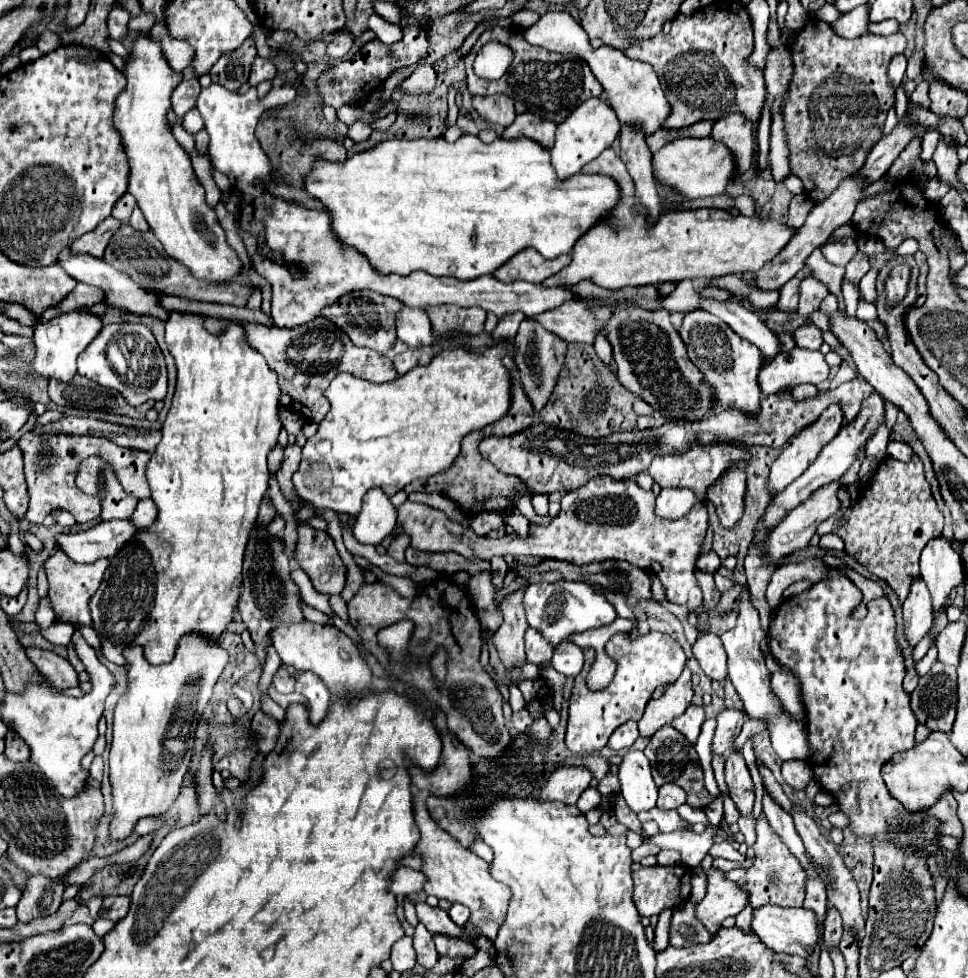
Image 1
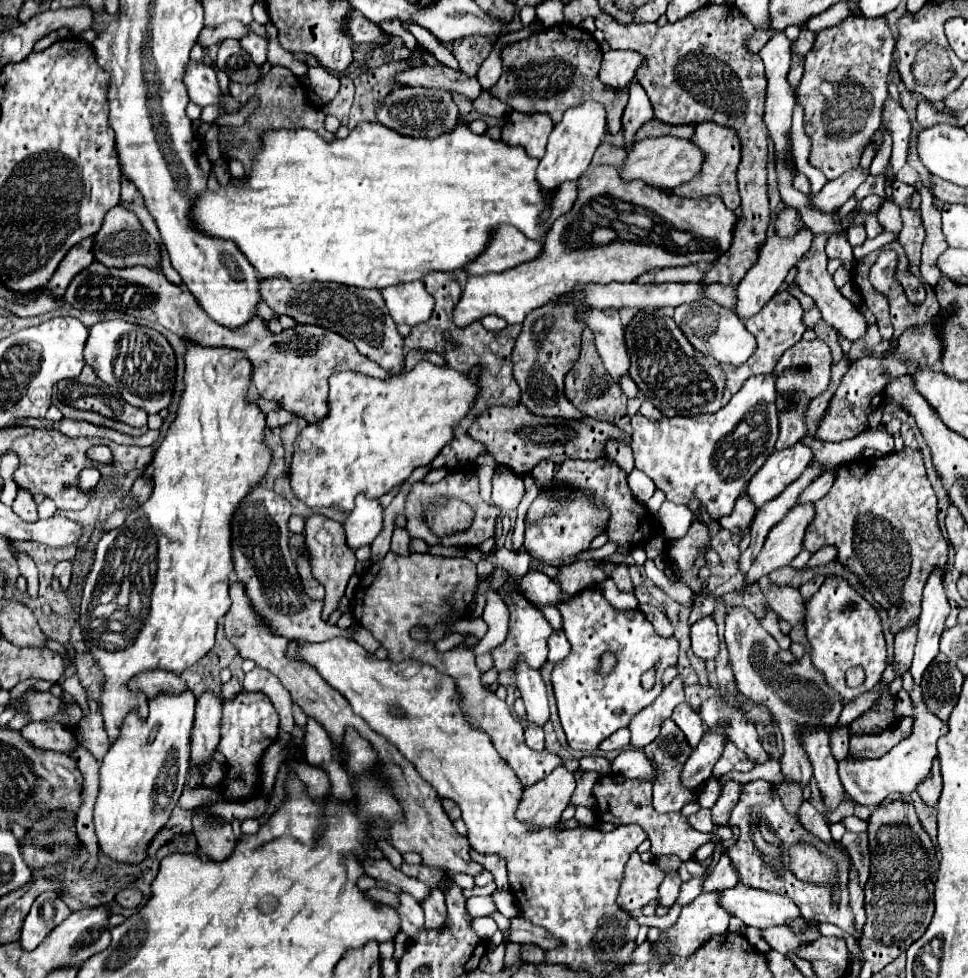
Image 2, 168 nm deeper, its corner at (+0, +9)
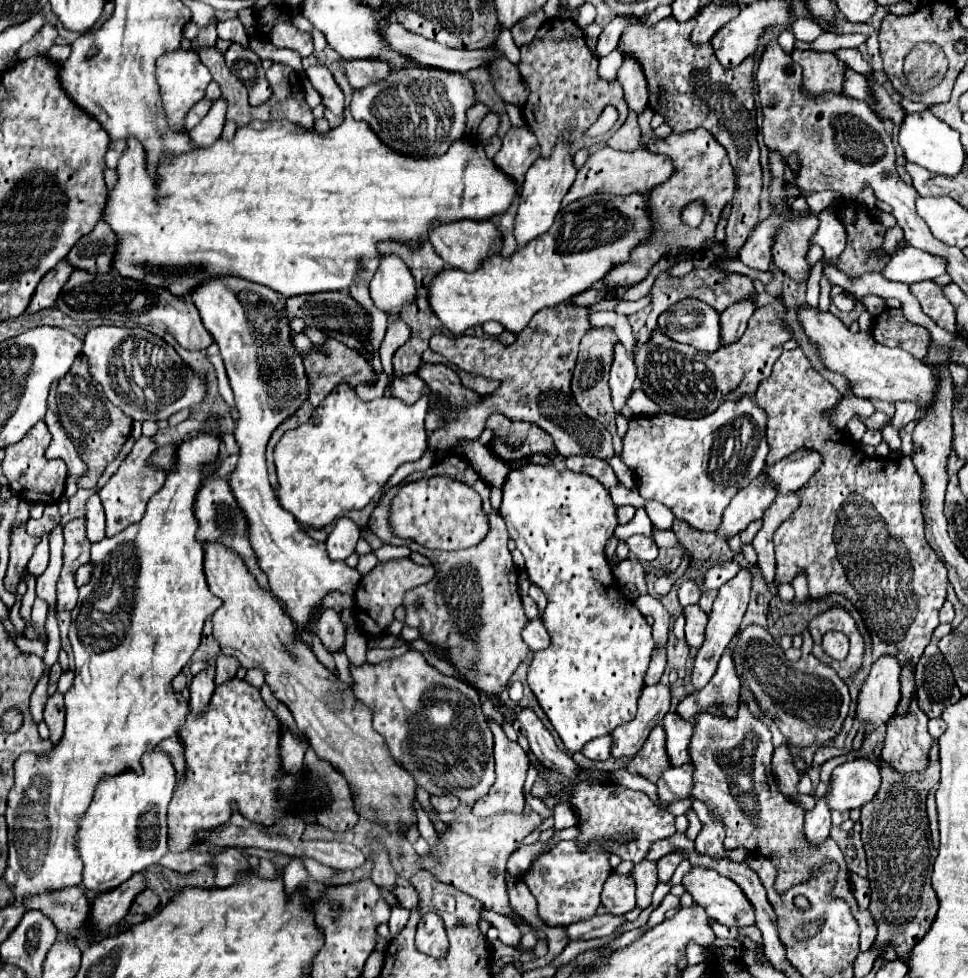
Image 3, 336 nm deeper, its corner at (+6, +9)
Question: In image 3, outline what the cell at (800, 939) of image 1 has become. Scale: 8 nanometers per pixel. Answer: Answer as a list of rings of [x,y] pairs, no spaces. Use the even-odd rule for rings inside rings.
[[[695,866],[695,868],[691,868],[689,874],[683,876],[681,884],[691,894],[695,904],[699,904],[707,912],[707,916],[717,920],[719,924],[725,924],[727,928],[743,928],[743,926],[755,924],[755,908],[743,894],[743,890],[733,880],[717,874],[715,870]]]

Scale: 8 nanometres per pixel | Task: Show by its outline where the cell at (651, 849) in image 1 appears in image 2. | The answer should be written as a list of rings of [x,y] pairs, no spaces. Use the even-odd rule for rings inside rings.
[[[609,774],[603,776],[595,782],[593,786],[593,796],[597,800],[597,808],[599,808],[599,818],[603,822],[615,822],[615,824],[639,824],[646,832],[651,843],[651,852],[655,856],[661,854],[675,854],[679,856],[683,862],[691,860],[693,854],[697,852],[699,846],[713,842],[719,844],[721,838],[715,832],[699,832],[695,830],[689,822],[687,816],[683,816],[681,812],[669,812],[669,814],[657,814],[653,804],[651,804],[651,788],[647,786],[639,786],[639,784],[629,784],[629,780],[621,780],[621,776],[617,774]]]

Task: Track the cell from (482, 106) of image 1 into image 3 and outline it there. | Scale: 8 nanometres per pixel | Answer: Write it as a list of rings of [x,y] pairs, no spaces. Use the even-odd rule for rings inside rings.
[[[349,60],[341,64],[341,72],[347,76],[351,88],[363,88],[375,80],[387,78],[389,68],[379,60]]]

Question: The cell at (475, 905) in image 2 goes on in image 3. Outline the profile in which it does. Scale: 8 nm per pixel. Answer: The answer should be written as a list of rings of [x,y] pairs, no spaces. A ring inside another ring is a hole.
[[[483,908],[481,910],[481,916],[487,918],[491,922],[491,926],[495,926],[499,930],[499,940],[505,944],[505,946],[511,946],[511,948],[519,948],[521,944],[521,932],[519,928],[505,916],[499,916],[495,912],[491,912],[489,908]]]

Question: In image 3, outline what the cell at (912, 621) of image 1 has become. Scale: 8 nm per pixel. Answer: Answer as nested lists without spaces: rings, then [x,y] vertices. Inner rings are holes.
[[[883,656],[877,660],[863,682],[857,698],[855,718],[863,724],[863,738],[867,738],[875,728],[885,724],[897,710],[901,700],[901,684],[899,684],[901,666],[891,656]]]

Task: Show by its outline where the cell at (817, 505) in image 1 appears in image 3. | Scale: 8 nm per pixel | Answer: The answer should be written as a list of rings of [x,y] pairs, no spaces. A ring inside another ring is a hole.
[[[739,570],[735,578],[731,578],[717,594],[715,598],[715,604],[713,604],[713,610],[709,614],[709,624],[707,624],[707,630],[705,630],[705,642],[703,646],[699,648],[697,656],[695,656],[695,666],[693,666],[693,672],[691,672],[691,684],[695,690],[701,690],[709,680],[711,676],[715,674],[717,670],[717,664],[719,664],[719,658],[723,654],[723,650],[729,646],[729,642],[735,638],[735,634],[739,632],[741,628],[741,620],[743,620],[743,612],[747,610],[747,600],[749,600],[749,590],[751,590],[751,574],[747,570]]]

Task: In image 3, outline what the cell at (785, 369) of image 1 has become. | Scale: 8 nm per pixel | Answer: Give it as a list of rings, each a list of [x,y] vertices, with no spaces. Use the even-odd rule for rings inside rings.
[[[753,400],[723,402],[711,416],[699,420],[687,420],[679,416],[637,416],[629,422],[629,432],[623,440],[621,460],[637,476],[637,490],[645,500],[657,500],[665,504],[677,520],[687,522],[695,530],[715,532],[721,524],[721,516],[731,498],[751,484],[765,468],[765,456],[769,452],[765,438],[765,412]]]

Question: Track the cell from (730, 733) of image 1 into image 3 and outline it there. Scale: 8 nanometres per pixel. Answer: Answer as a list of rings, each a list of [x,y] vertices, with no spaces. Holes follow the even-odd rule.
[[[685,764],[683,768],[669,768],[661,774],[657,780],[657,796],[667,802],[677,802],[689,798],[691,792],[691,764]]]

